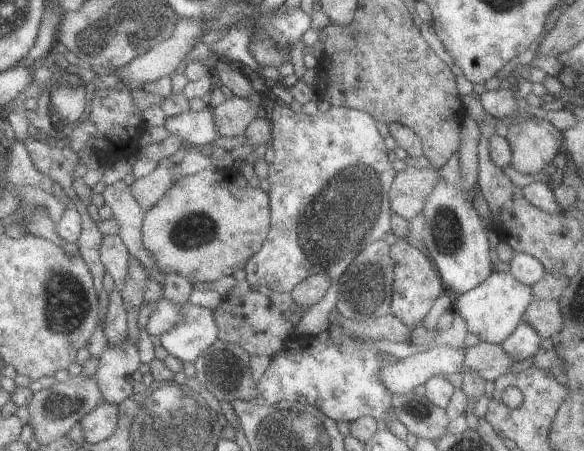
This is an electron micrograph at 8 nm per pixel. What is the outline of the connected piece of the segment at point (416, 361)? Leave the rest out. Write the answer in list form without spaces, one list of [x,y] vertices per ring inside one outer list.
[[[450,346],[429,347],[424,351],[395,360],[393,365],[377,369],[376,379],[394,394],[411,393],[413,388],[437,374],[460,373],[464,349]]]

